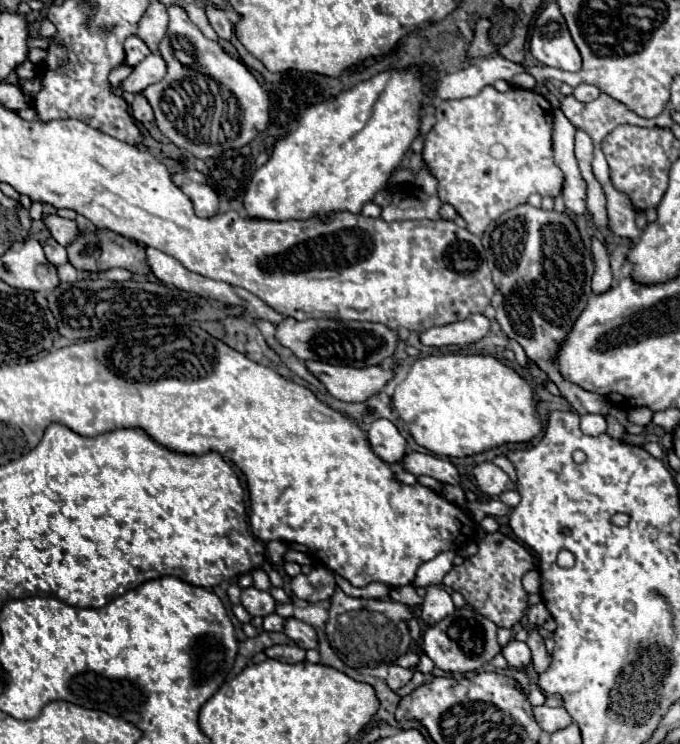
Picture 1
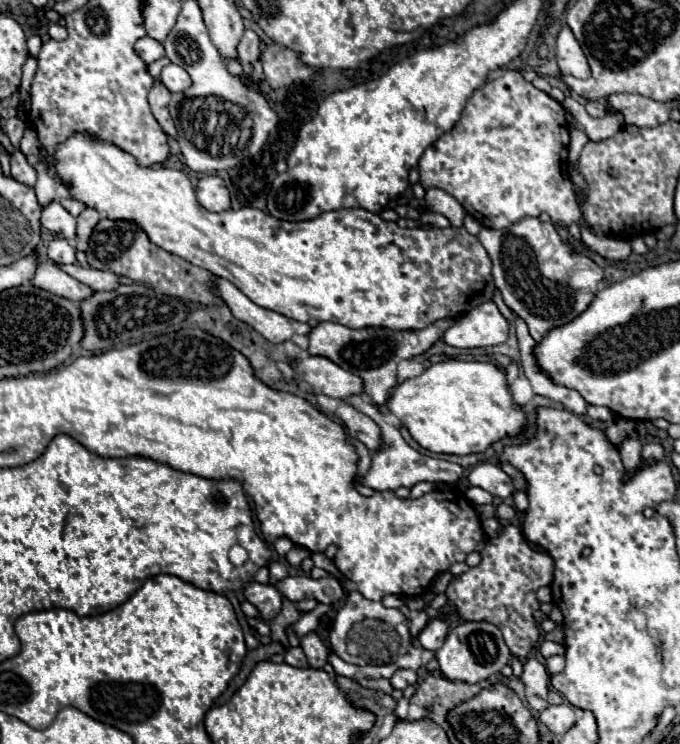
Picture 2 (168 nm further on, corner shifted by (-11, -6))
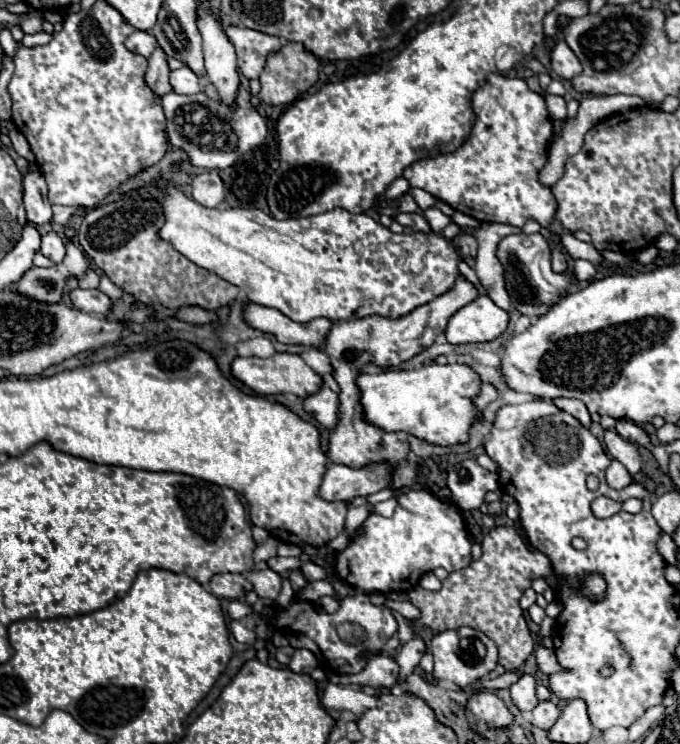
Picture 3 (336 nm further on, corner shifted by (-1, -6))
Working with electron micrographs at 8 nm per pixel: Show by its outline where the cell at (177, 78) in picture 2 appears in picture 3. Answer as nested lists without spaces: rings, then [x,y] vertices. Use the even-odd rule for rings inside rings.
[[[182,67],[178,71],[170,73],[170,83],[176,93],[198,93],[200,91],[200,79],[190,67]]]

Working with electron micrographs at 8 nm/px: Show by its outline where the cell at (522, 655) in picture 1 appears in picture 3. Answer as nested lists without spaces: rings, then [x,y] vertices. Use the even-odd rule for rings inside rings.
[[[522,675],[520,681],[510,687],[512,703],[514,703],[520,711],[532,711],[532,709],[538,705],[534,687],[536,687],[536,681],[534,681],[534,677],[530,677],[530,675]]]

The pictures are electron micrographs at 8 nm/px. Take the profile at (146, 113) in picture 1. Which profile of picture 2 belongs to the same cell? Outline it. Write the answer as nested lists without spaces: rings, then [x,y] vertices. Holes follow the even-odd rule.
[[[156,79],[154,87],[152,87],[150,93],[148,93],[148,103],[150,103],[152,115],[156,117],[156,121],[160,123],[160,127],[162,127],[168,135],[176,137],[176,129],[174,129],[174,123],[172,123],[170,113],[168,113],[168,101],[170,101],[168,89]]]

